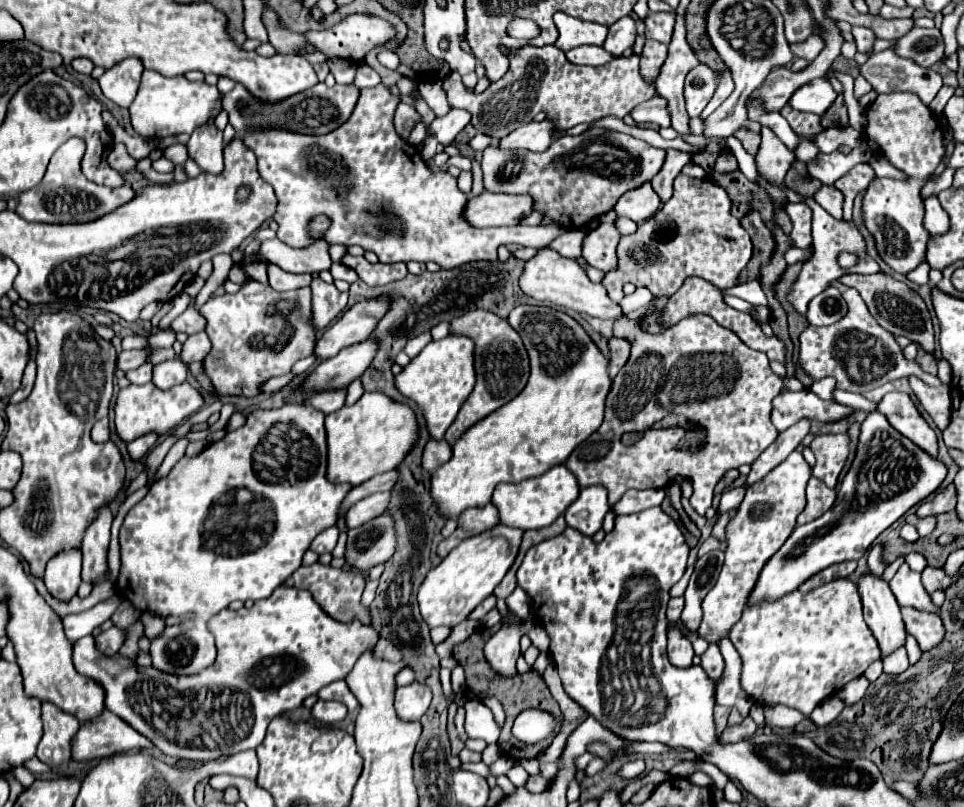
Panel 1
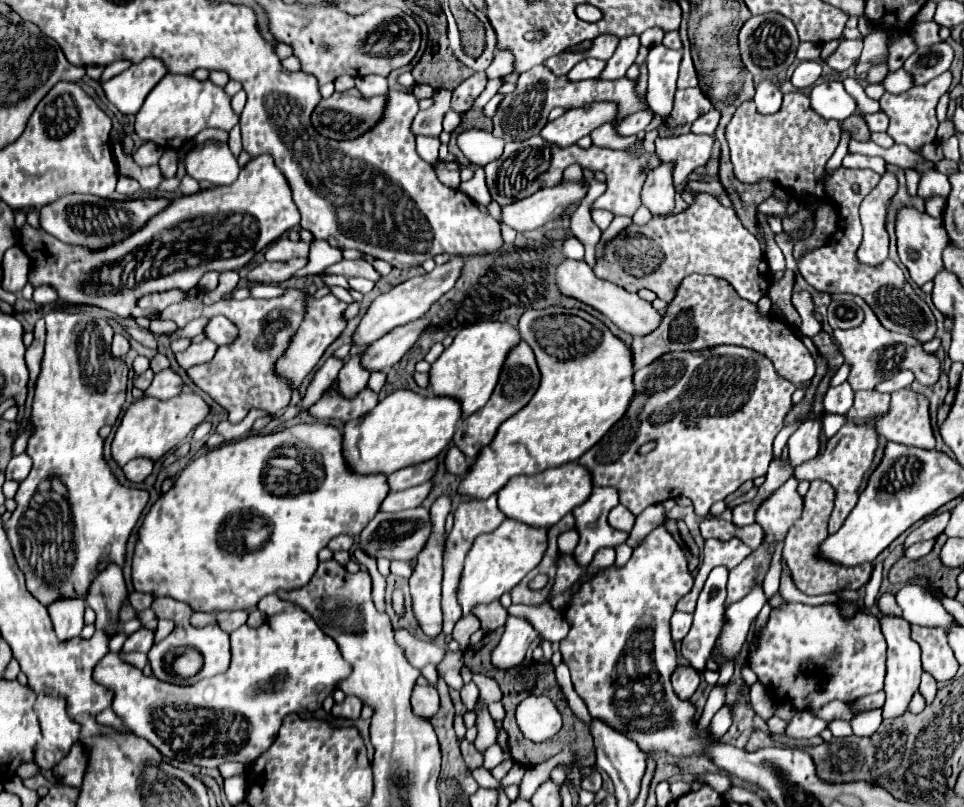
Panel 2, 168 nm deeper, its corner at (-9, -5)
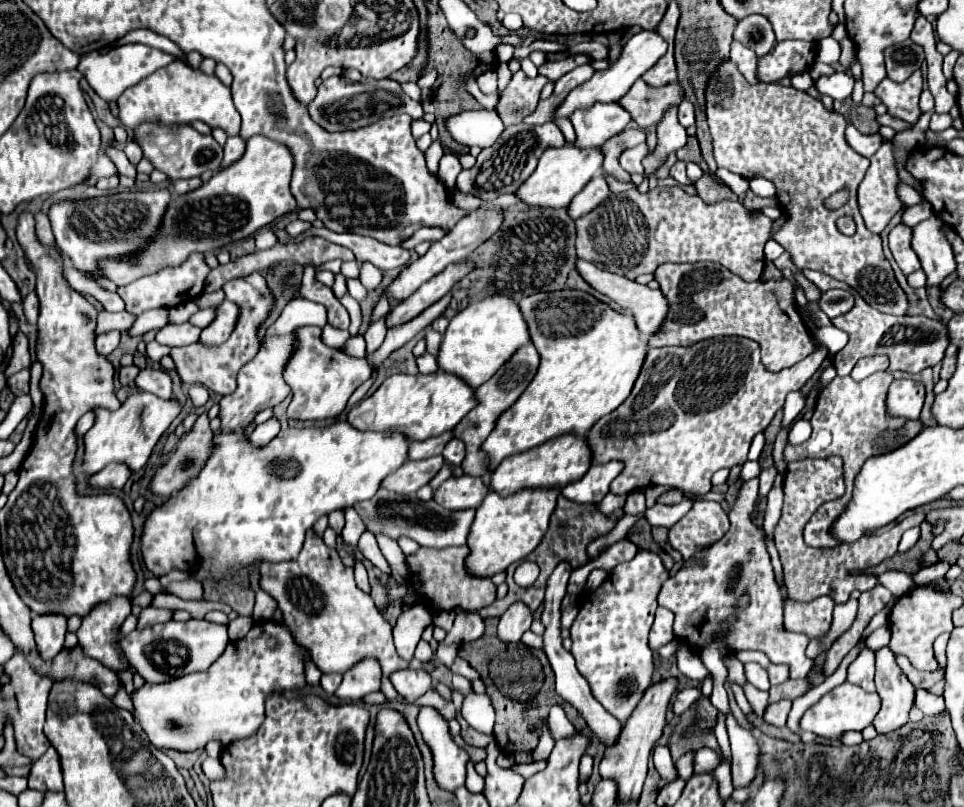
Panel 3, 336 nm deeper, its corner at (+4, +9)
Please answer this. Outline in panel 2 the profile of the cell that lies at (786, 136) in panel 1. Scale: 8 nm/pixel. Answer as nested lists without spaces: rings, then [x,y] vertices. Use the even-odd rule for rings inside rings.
[[[764,78],[764,80],[760,80],[760,82],[756,84],[754,102],[756,102],[756,108],[758,108],[760,112],[772,114],[772,112],[776,112],[776,108],[780,108],[780,104],[782,104],[782,92],[780,92],[780,88],[778,88],[772,80]]]

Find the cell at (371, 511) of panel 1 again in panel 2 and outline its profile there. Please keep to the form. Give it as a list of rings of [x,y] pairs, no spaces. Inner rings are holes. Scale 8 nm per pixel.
[[[424,482],[406,490],[398,490],[398,492],[390,492],[386,496],[386,500],[382,502],[382,512],[400,512],[400,510],[408,510],[408,508],[416,508],[420,506],[426,496],[432,490],[432,482]]]

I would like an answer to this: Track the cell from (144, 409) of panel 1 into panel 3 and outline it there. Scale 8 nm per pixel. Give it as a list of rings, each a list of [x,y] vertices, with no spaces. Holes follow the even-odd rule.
[[[151,392],[131,394],[119,410],[105,412],[103,408],[95,410],[95,424],[85,434],[85,472],[95,474],[111,462],[123,462],[131,470],[139,470],[147,464],[157,440],[169,428],[169,424],[179,416],[181,402],[177,398],[163,400]]]

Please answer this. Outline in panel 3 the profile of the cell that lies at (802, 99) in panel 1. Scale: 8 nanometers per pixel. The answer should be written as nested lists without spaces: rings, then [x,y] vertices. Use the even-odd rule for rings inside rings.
[[[835,72],[833,76],[821,76],[815,82],[819,94],[827,94],[833,100],[845,100],[853,92],[853,78],[847,72]]]

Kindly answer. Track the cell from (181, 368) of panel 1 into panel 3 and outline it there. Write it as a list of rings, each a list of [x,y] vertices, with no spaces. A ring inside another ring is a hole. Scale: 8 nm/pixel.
[[[147,366],[143,368],[137,378],[135,378],[135,384],[145,390],[145,392],[151,392],[151,394],[157,394],[161,398],[171,398],[172,395],[172,381],[169,378],[169,374],[159,368],[159,366]]]

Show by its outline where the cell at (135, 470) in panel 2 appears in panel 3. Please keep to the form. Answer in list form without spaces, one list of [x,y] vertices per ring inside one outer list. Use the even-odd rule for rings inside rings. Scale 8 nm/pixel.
[[[109,464],[99,474],[93,474],[91,484],[99,486],[99,488],[123,488],[123,484],[127,482],[129,476],[131,476],[131,470],[127,470],[127,466]]]

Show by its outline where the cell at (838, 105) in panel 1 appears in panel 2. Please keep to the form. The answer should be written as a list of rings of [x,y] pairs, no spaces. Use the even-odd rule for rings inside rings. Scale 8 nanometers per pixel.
[[[852,114],[848,120],[844,120],[842,122],[842,126],[850,132],[850,136],[854,138],[854,140],[862,140],[862,142],[868,142],[870,140],[870,128],[868,128],[868,124],[864,122],[864,118],[860,116],[860,114]]]

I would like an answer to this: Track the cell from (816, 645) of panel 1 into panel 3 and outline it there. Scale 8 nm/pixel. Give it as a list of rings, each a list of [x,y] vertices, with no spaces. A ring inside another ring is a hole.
[[[863,642],[863,648],[861,648],[859,656],[847,668],[847,682],[857,684],[857,686],[861,686],[867,692],[873,692],[875,690],[873,674],[875,674],[875,654]]]

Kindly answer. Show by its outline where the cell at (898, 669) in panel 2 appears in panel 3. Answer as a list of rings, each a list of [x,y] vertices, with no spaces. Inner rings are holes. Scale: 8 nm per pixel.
[[[889,646],[879,648],[875,652],[875,658],[875,686],[881,698],[881,708],[875,716],[873,726],[879,734],[887,734],[901,728],[909,720],[909,708],[915,700],[915,688],[895,662],[895,654]]]

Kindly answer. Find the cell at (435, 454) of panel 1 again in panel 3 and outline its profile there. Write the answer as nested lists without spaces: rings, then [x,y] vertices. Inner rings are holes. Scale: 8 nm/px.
[[[453,438],[451,442],[447,442],[447,446],[443,450],[445,462],[459,466],[463,462],[463,456],[465,456],[465,444],[463,442],[459,442],[457,438]]]

